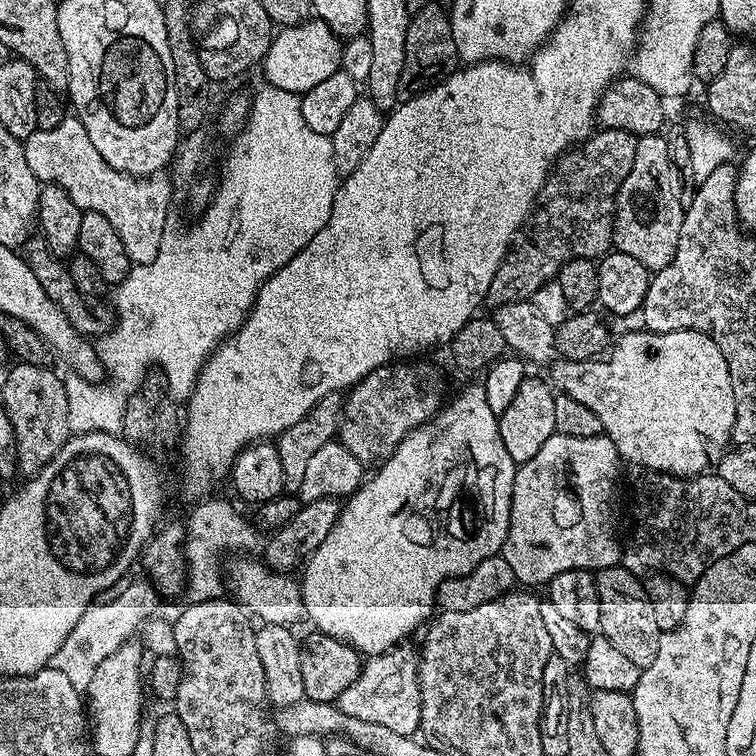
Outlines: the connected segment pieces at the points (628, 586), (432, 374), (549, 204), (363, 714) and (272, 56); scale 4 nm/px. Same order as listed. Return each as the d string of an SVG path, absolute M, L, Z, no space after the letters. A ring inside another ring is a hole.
M623 566L601 568L595 573L598 590L598 614L600 615L599 635L606 637L610 643L630 658L634 666L643 670L654 662L658 655L658 642L661 630L650 606L641 577L628 572Z
M393 362L375 368L343 397L338 443L346 446L360 464L383 464L406 434L441 411L439 374L428 364L412 363L416 362Z
M600 128L583 144L564 153L549 172L536 197L536 207L512 240L512 247L494 274L487 294L493 305L531 298L544 283L557 279L559 270L572 259L595 261L613 247L612 227L616 195L634 166L638 137L626 130Z
M404 642L399 646L390 649L388 652L383 652L377 656L369 656L363 661L360 676L350 686L346 686L346 690L338 693L338 706L342 710L342 714L350 714L350 718L362 718L362 722L374 722L374 726L386 726L386 730L394 730L394 734L402 734L403 736L413 735L420 727L420 715L422 714L422 698L420 697L420 679L418 678L418 652L414 647L411 648L411 643Z
M309 18L302 24L293 24L279 29L272 37L268 54L262 61L264 76L269 85L287 92L303 94L314 90L318 82L326 82L330 74L340 71L342 40L330 26L317 18Z

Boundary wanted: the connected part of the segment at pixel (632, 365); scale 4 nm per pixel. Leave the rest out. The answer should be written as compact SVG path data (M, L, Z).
M678 328L674 332L639 331L626 333L617 344L615 341L603 358L584 361L557 359L550 368L551 383L563 395L594 410L598 422L602 422L604 427L603 435L614 442L618 454L627 463L629 460L632 464L641 464L652 474L687 478L707 473L733 443L736 407L726 358L722 358L722 350L718 350L704 332L689 328Z

